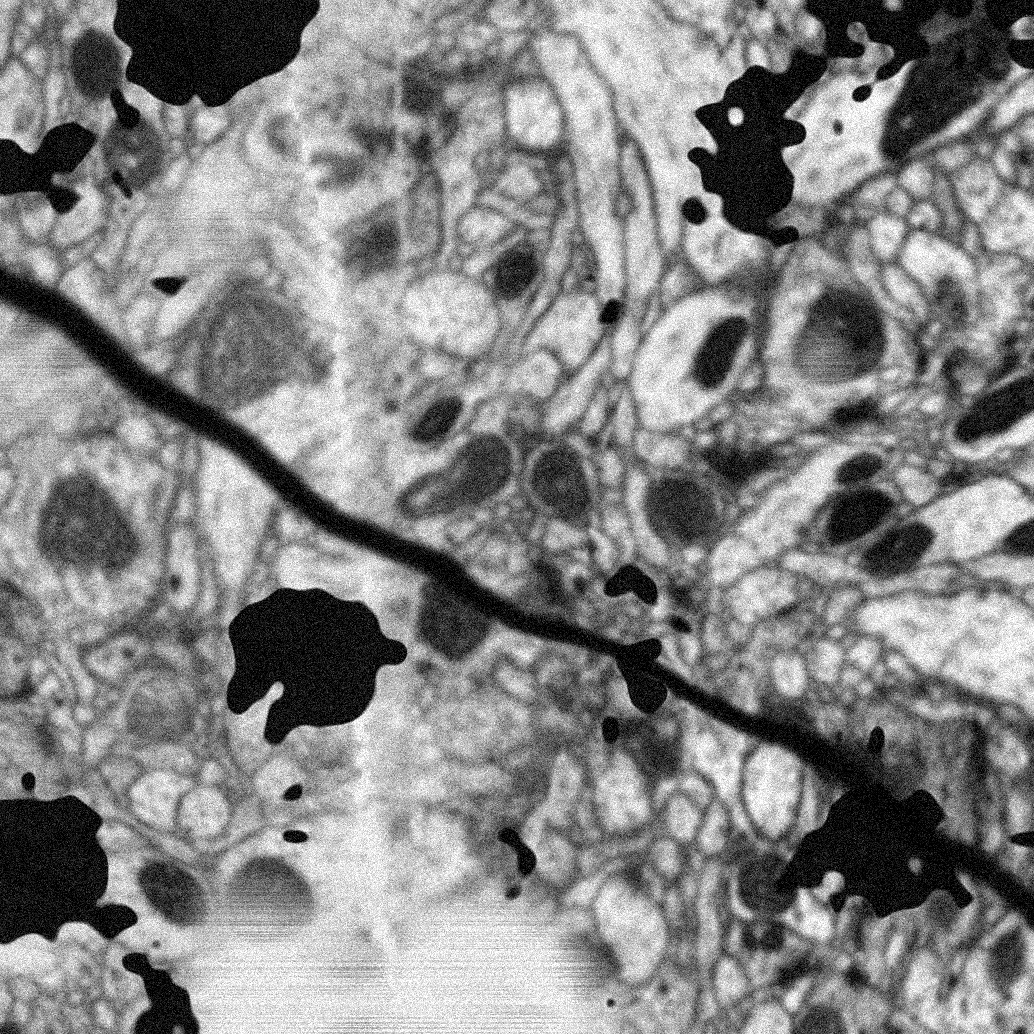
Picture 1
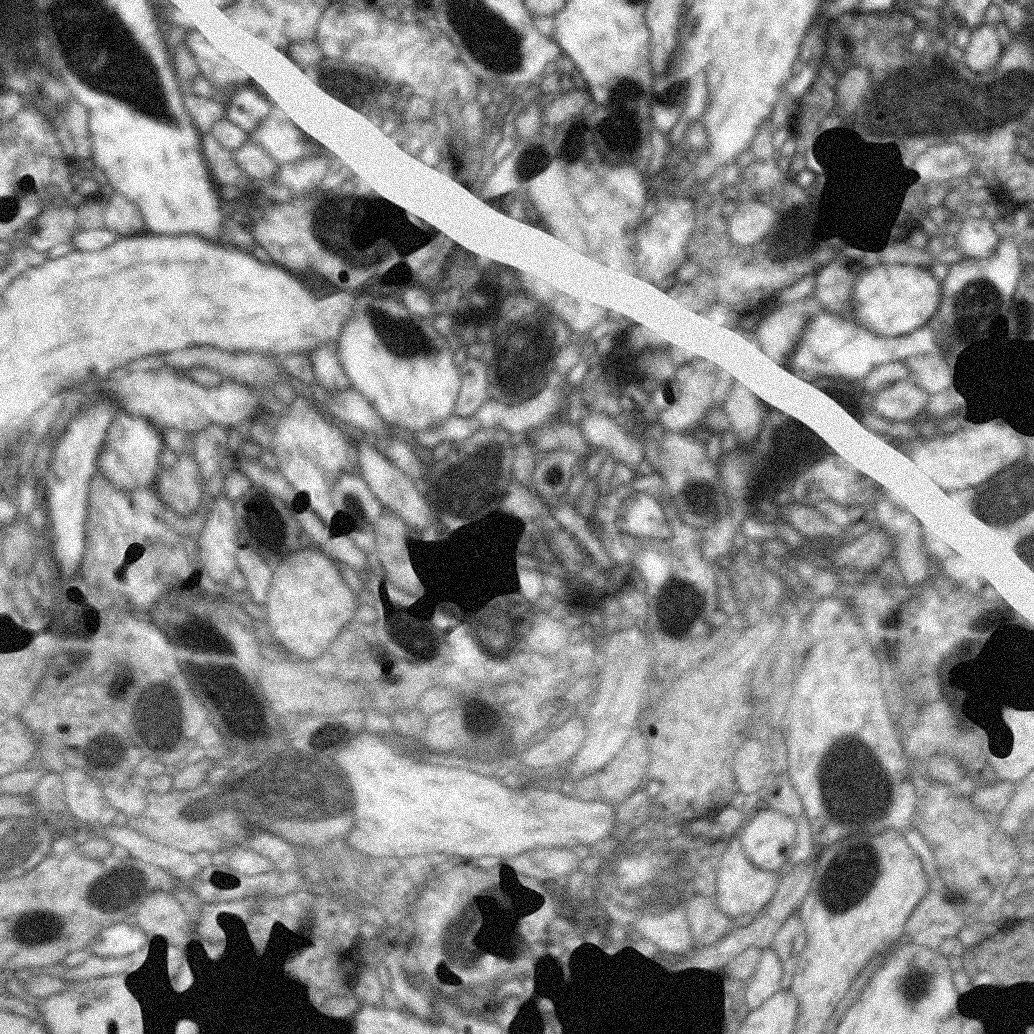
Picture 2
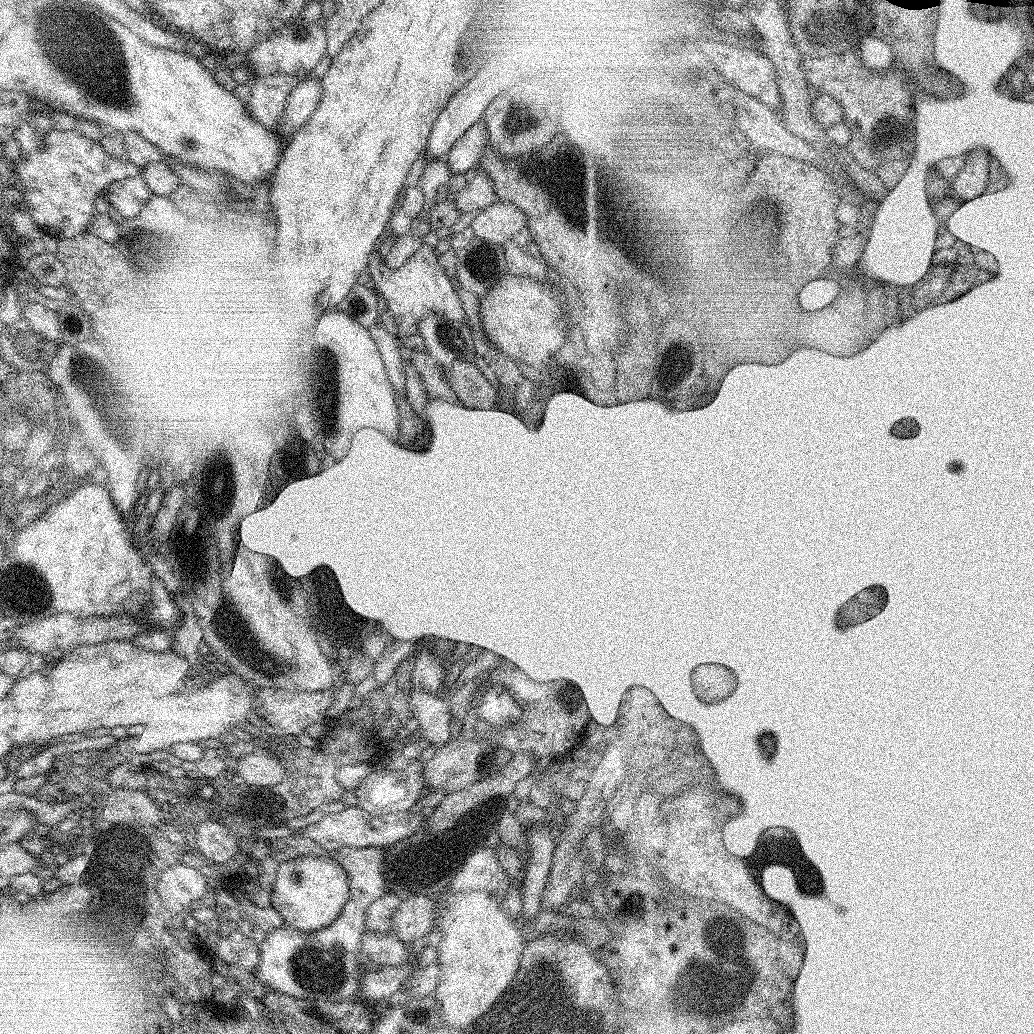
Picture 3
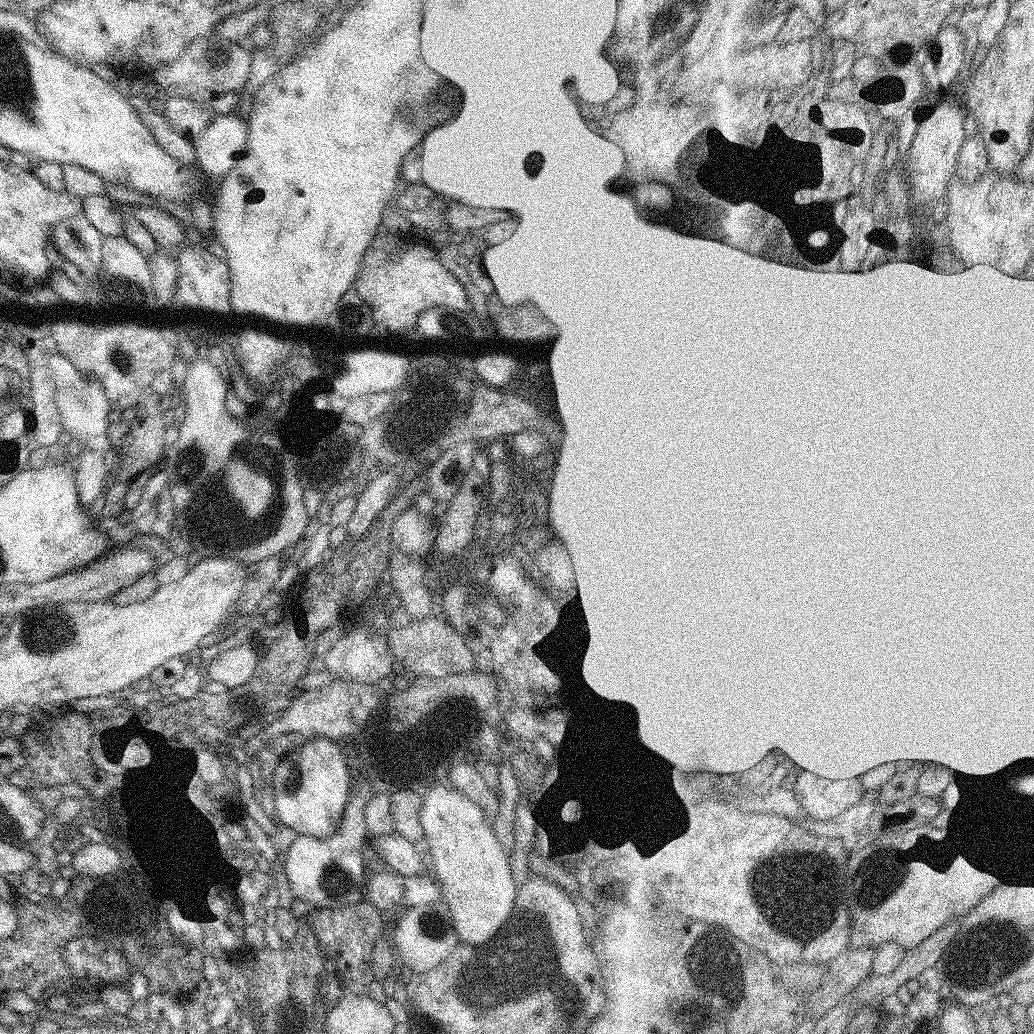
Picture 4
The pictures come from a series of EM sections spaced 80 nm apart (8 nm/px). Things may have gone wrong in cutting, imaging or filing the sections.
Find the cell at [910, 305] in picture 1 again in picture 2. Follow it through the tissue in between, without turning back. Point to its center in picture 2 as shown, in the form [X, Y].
[304, 174]

